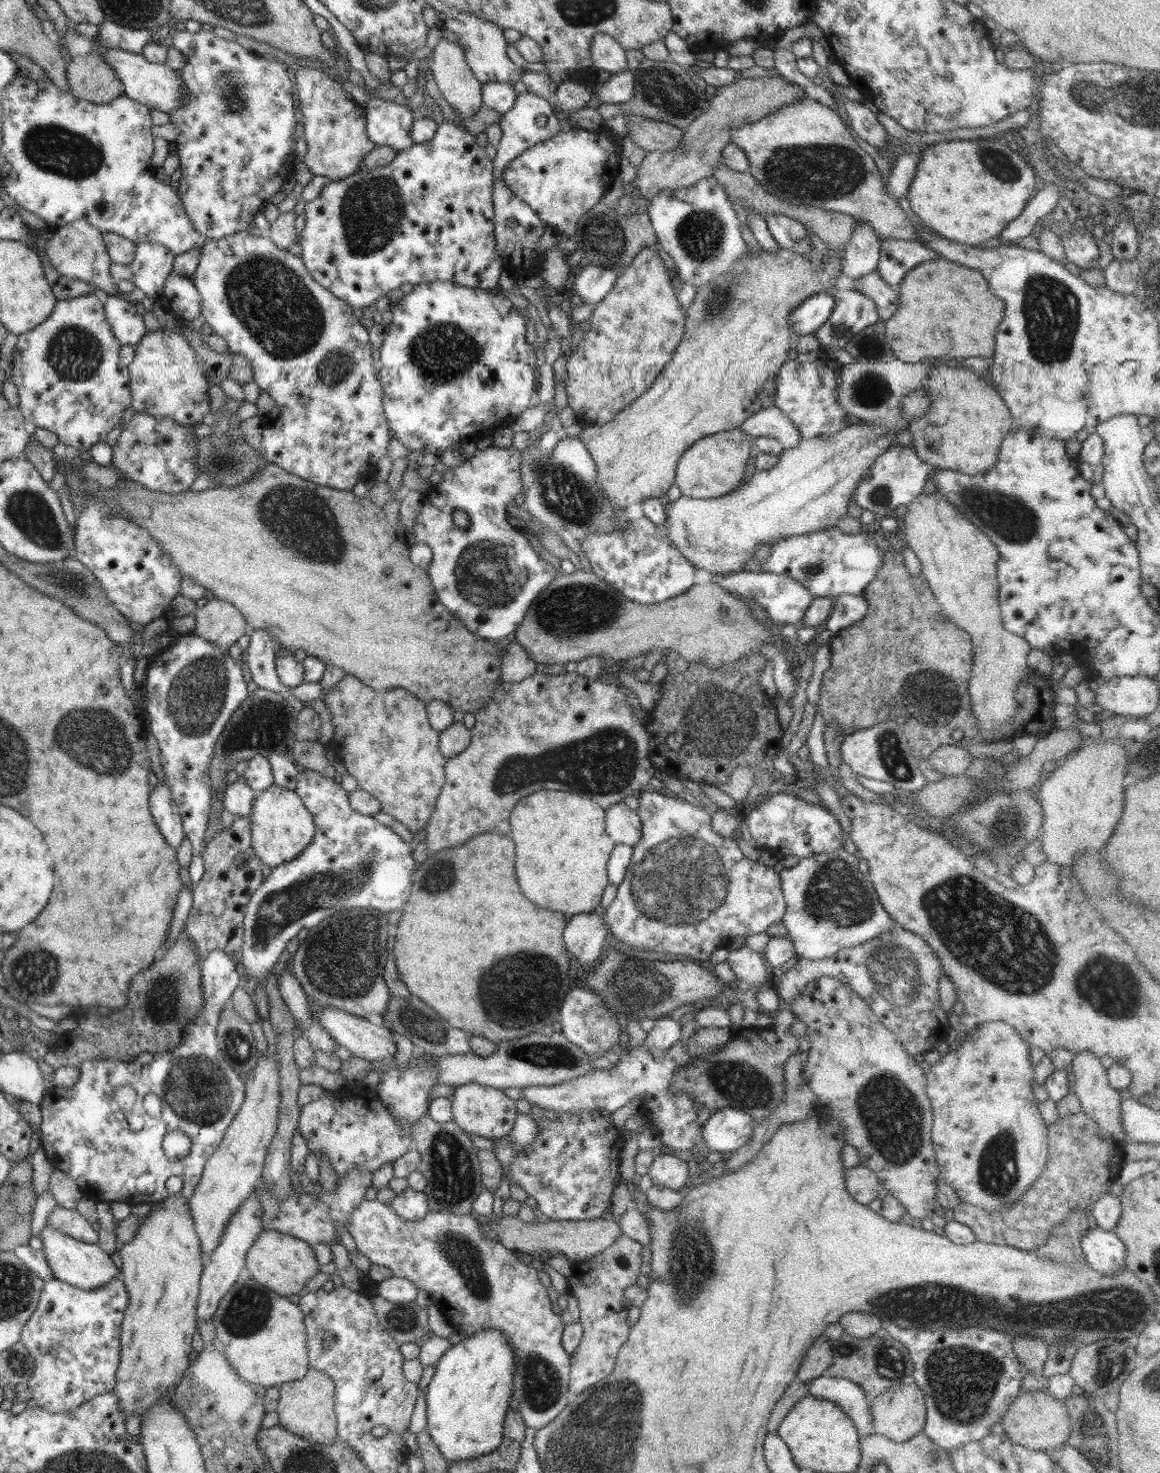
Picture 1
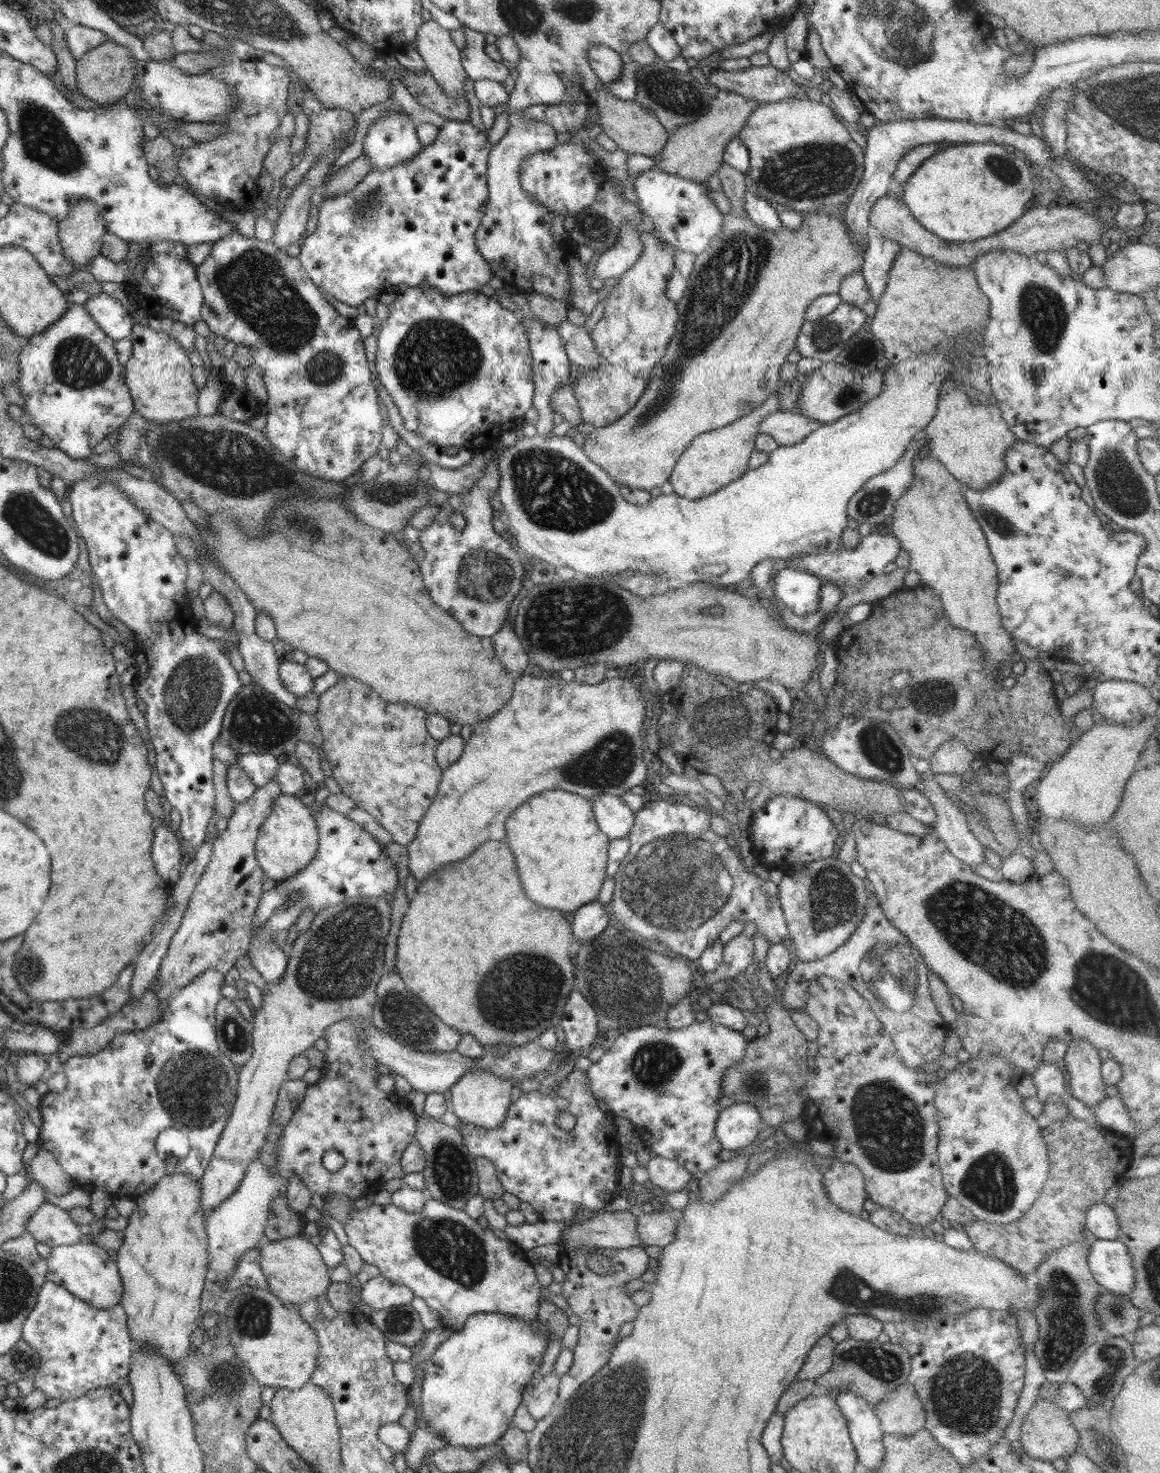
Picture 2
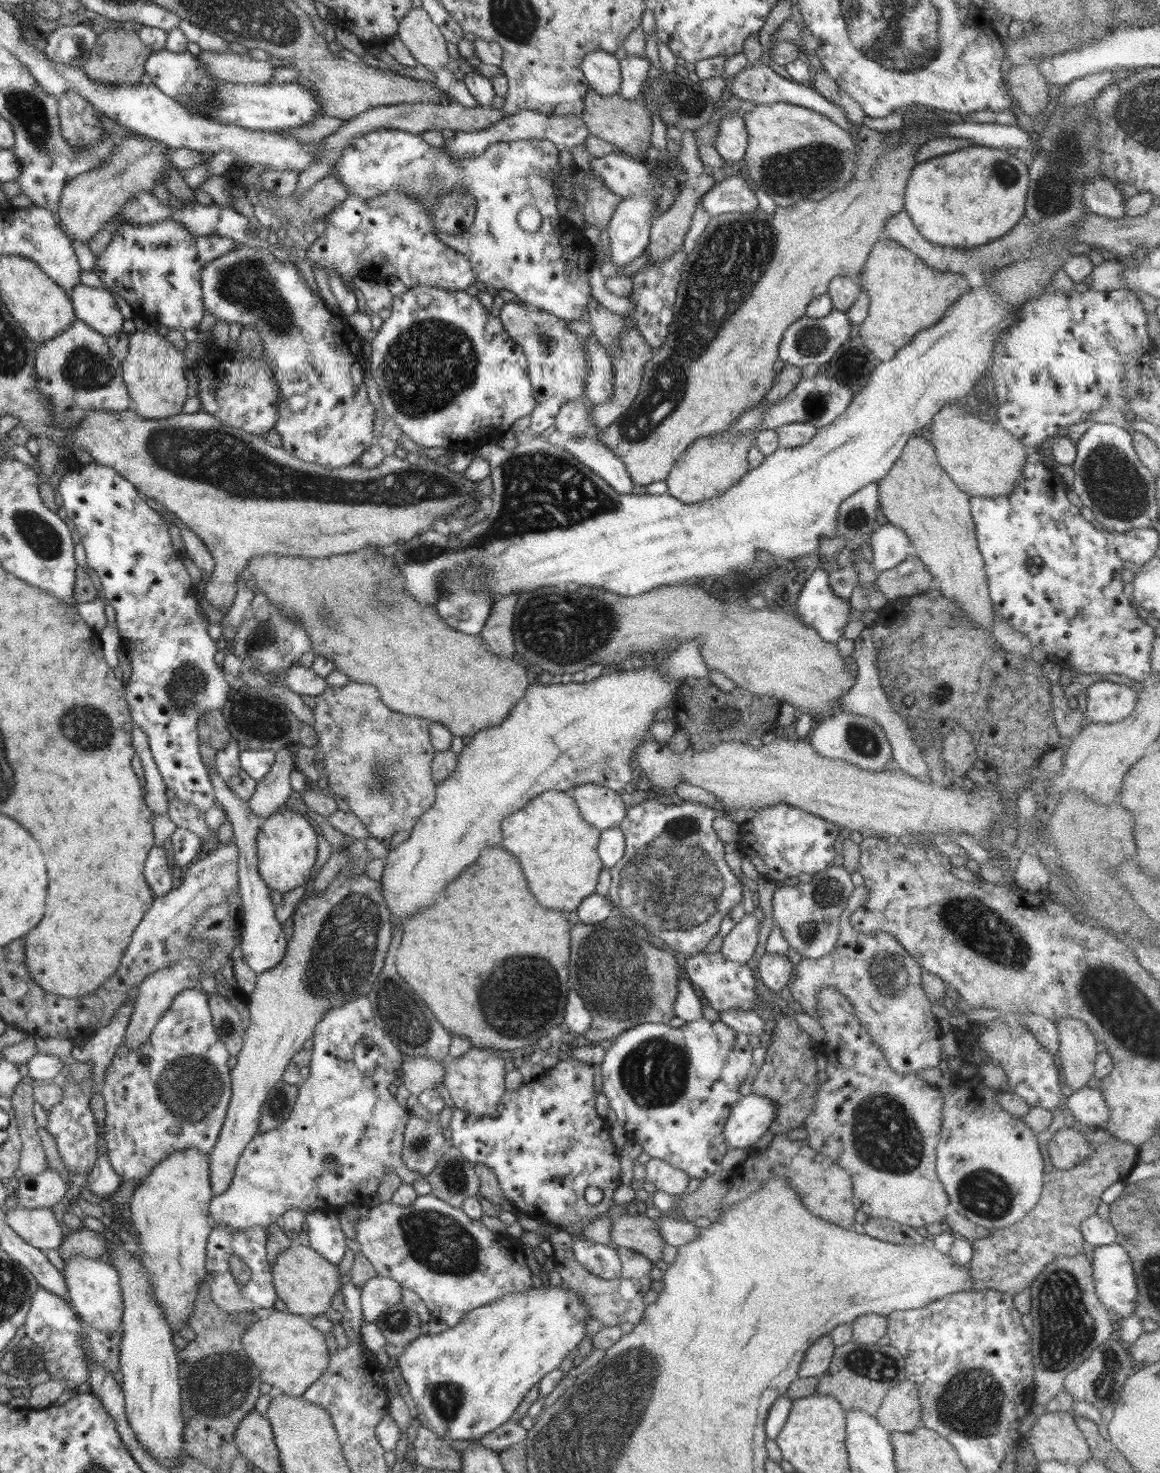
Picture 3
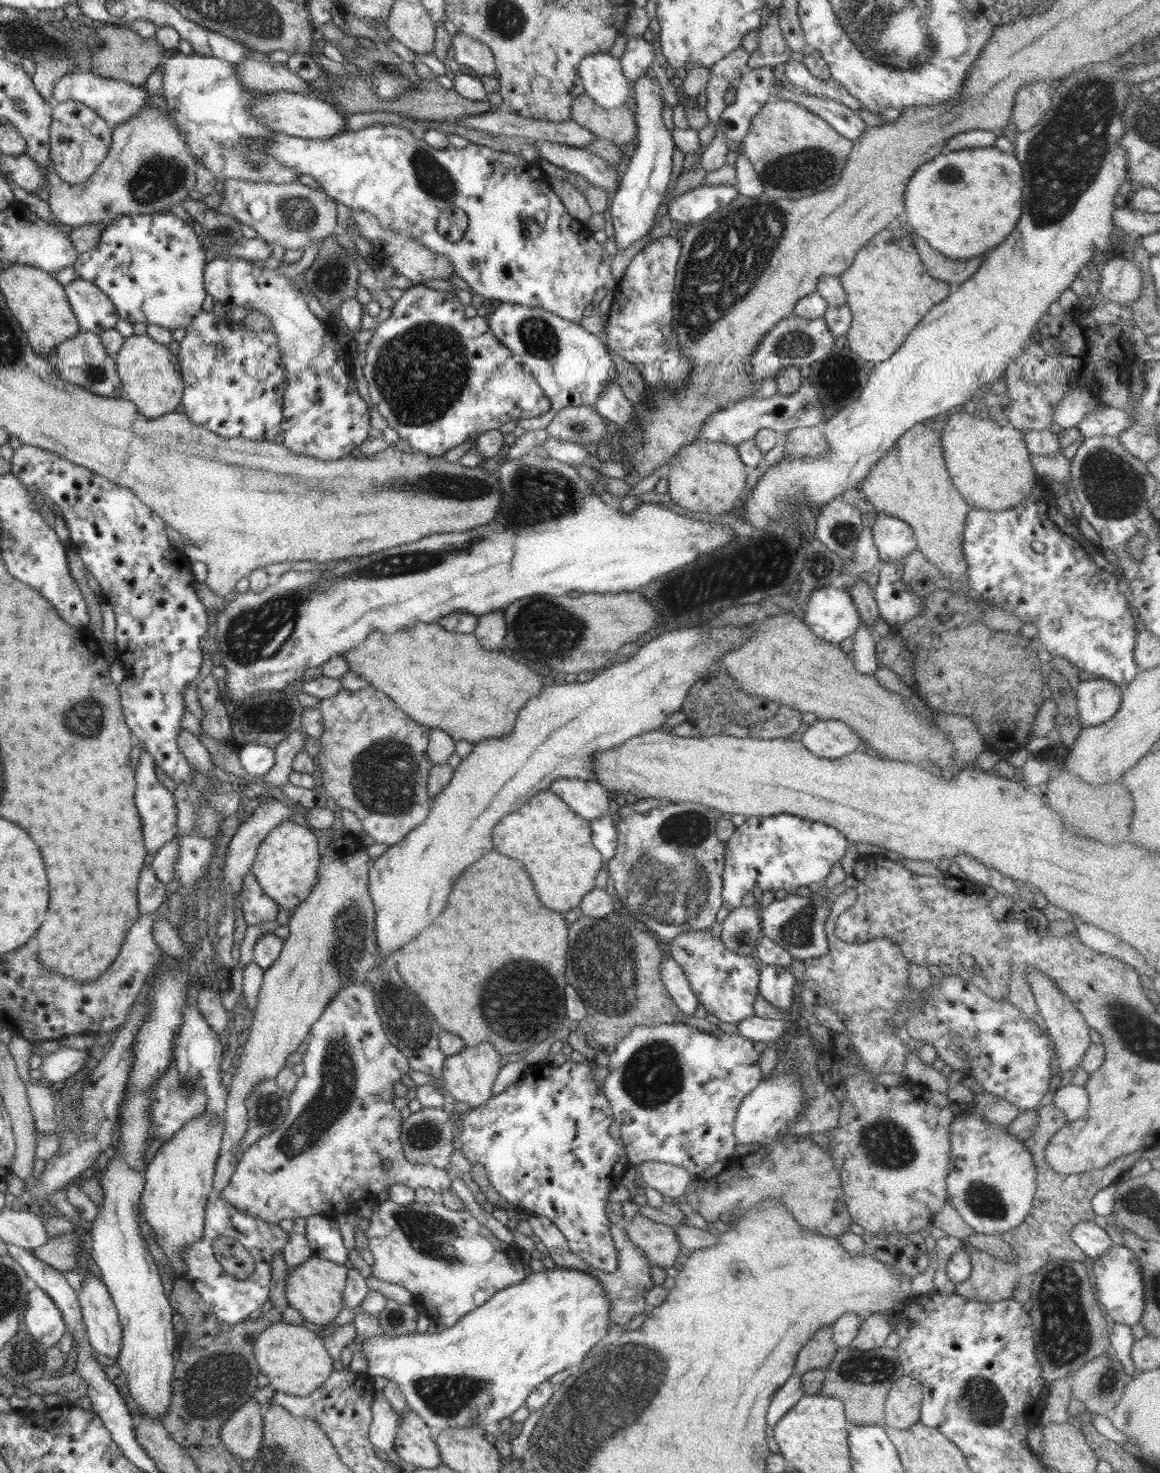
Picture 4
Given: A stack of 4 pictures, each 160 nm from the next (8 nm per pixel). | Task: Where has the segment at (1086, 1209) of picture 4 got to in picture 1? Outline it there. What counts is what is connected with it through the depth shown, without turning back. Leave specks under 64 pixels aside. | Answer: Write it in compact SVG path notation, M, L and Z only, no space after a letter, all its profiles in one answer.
M1084 1112L1078 1113L1061 1118L1054 1124L1048 1125L1047 1128L1048 1161L1034 1186L1020 1200L994 1212L988 1212L983 1208L972 1206L966 1201L961 1201L956 1208L949 1211L949 1218L953 1218L956 1222L965 1224L972 1229L972 1232L976 1235L976 1241L1007 1244L1014 1248L1036 1252L1037 1248L1049 1239L1053 1227L1065 1222L1069 1214L1077 1207L1089 1206L1096 1202L1098 1198L1108 1193L1112 1183L1117 1181L1124 1159L1123 1146L1114 1146L1114 1144L1106 1142L1106 1139L1100 1138L1096 1121L1092 1120L1090 1116L1087 1116Z

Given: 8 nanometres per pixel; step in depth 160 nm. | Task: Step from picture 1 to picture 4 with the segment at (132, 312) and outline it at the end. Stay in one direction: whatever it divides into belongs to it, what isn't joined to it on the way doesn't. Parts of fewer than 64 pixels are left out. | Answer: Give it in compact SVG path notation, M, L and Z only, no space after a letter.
M80 277L71 280L64 286L64 291L80 331L99 335L102 331L115 328L116 322L121 319L108 296L87 280Z

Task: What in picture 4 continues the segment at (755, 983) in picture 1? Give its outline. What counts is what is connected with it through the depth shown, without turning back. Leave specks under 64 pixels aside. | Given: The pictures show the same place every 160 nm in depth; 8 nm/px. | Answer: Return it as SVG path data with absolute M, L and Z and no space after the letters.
M740 905L722 921L721 941L739 955L748 956L758 946L761 918L758 907Z

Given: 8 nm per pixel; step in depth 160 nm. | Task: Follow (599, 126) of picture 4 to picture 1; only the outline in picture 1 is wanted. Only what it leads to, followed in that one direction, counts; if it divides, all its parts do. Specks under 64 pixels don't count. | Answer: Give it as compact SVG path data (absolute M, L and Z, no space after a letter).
M632 113L624 114L627 118L627 136L647 153L652 151L670 152L681 147L684 129Z

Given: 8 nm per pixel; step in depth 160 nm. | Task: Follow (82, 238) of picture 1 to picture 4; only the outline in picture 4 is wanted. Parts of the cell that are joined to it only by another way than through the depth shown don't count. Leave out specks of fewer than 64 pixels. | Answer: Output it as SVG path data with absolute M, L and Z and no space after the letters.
M152 95L147 105L133 117L112 127L111 145L96 173L84 180L82 185L68 185L54 172L48 174L48 205L54 219L70 228L86 225L98 225L110 222L120 215L145 215L158 210L182 204L188 196L195 194L196 166L187 144L171 123L167 115L166 101L163 95Z

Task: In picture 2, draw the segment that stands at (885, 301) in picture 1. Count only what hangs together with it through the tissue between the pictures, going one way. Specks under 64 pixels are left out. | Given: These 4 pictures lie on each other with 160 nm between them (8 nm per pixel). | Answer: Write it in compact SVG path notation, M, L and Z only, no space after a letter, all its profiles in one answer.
M861 270L845 276L840 283L839 296L841 303L848 303L864 311L868 318L876 314L878 303L872 299Z

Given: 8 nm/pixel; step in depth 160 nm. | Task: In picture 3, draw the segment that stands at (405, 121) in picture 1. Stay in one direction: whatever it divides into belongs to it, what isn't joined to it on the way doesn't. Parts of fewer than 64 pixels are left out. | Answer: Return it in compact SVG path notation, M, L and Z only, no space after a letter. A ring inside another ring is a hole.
M387 128L366 133L364 136L358 135L338 158L334 175L348 187L351 196L372 199L394 190L420 199L428 209L436 205L438 197L454 191L456 187L464 186L476 199L476 214L472 227L458 236L436 232L438 239L463 253L470 261L476 281L483 282L491 291L507 290L514 293L526 306L549 312L562 320L578 320L587 312L586 307L590 303L589 272L594 254L588 254L588 248L586 254L584 250L580 250L580 229L571 224L556 207L558 198L552 188L552 179L559 169L558 153L556 144L549 140L517 139L490 143L482 155L476 158L454 160L443 148L428 144L419 135ZM523 207L535 207L539 210L542 223L538 231L524 232L518 225L518 211Z

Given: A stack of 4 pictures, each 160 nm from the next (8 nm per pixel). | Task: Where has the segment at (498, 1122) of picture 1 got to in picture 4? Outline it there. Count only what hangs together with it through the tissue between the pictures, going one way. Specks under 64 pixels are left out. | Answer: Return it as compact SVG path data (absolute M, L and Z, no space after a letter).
M484 1041L471 1047L464 1047L458 1054L447 1056L443 1064L443 1082L445 1089L456 1102L466 1102L471 1109L482 1106L492 1097L492 1086L502 1068L502 1055Z

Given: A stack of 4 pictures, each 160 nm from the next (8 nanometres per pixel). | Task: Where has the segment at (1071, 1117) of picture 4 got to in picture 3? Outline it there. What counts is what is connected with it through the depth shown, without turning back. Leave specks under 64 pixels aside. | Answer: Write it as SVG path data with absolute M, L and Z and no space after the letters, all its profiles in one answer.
M1088 1086L1080 1090L1068 1091L1064 1106L1084 1124L1084 1128L1088 1125L1102 1126L1110 1118L1107 1102L1102 1093Z

